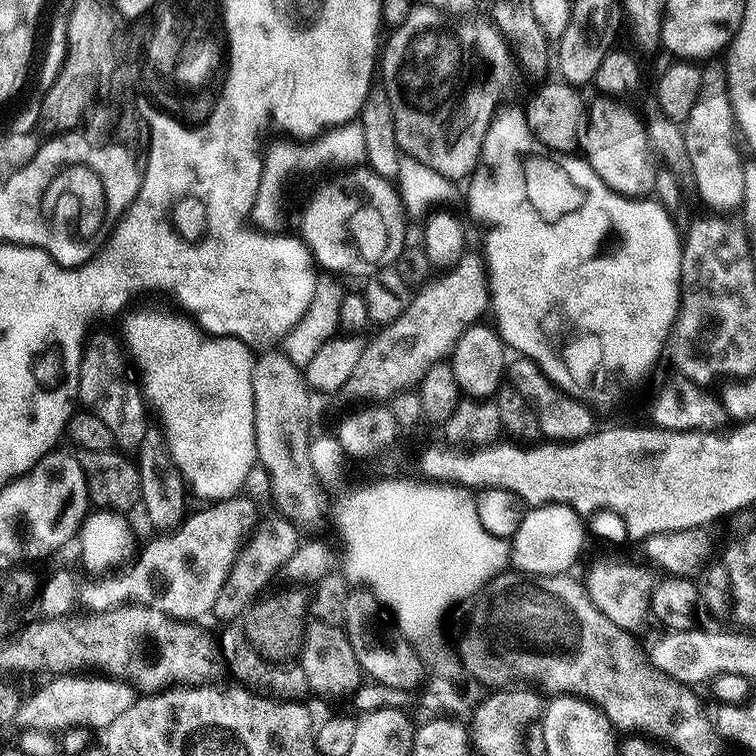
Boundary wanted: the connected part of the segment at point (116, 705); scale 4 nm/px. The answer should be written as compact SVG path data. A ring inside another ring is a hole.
M61 673L38 689L29 699L21 701L12 724L20 730L57 733L70 726L84 728L108 728L115 718L128 710L136 699L135 689L127 681L103 674ZM89 676L89 677L88 677Z

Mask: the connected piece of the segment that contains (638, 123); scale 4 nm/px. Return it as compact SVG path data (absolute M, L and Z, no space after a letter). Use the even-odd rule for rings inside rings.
M607 94L587 105L586 123L582 128L582 156L597 180L617 196L644 198L656 186L657 167L652 166L653 153L643 119L627 108L627 103Z

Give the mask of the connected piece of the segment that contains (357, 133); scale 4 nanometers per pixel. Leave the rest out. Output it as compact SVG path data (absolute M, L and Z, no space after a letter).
M359 122L342 124L338 128L329 128L320 133L314 140L307 142L284 142L288 144L267 145L263 153L264 173L260 179L260 192L256 195L255 215L268 216L280 208L280 187L284 179L291 172L299 168L336 168L332 170L348 170L353 166L360 166L365 163L366 141L362 138L362 126Z

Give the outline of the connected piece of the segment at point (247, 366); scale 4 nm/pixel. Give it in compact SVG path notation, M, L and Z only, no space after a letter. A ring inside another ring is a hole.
M132 312L124 320L124 336L122 344L134 365L135 375L145 401L150 405L151 411L160 421L159 427L162 429L168 449L172 455L172 460L176 463L176 469L184 479L187 491L196 496L201 496L204 502L215 502L217 500L230 500L237 495L236 492L248 480L248 475L252 472L252 467L257 467L256 439L254 438L254 390L252 389L252 365L254 363L253 349L243 344L235 337L209 336L201 325L193 322L187 315L175 316L172 312Z

